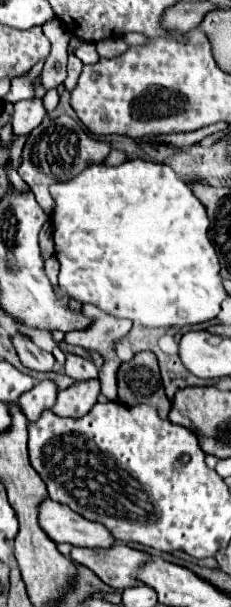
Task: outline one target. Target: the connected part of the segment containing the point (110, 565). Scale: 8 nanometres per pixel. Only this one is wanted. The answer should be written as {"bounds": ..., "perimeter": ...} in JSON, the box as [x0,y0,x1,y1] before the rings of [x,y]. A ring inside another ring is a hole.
{"bounds":[69,542,149,590],"perimeter":[[[121,542],[113,548],[73,548],[69,558],[75,564],[89,568],[115,590],[137,586],[135,572],[145,564],[145,560],[149,560],[145,552],[133,550]]]}

